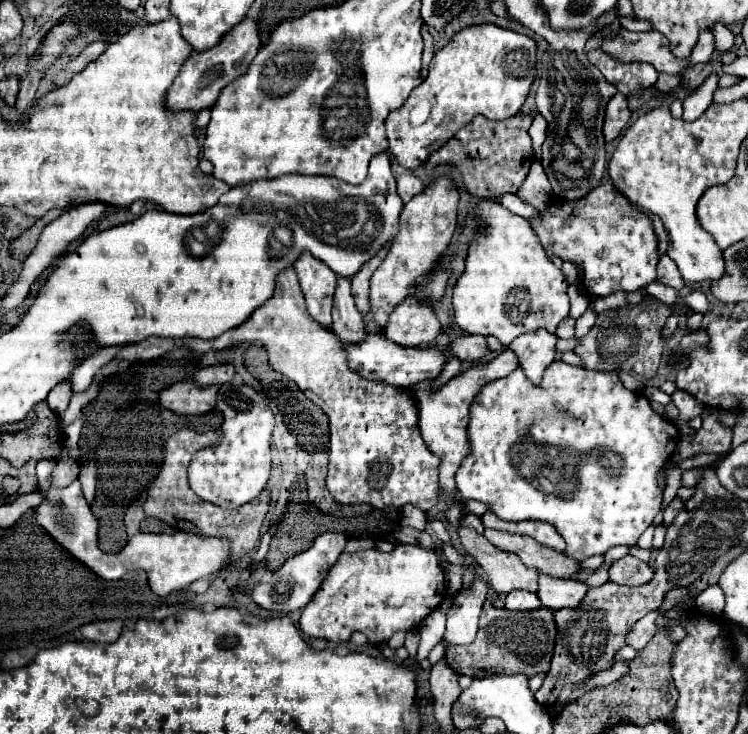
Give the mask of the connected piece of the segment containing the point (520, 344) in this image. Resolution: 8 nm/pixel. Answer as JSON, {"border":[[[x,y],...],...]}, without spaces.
{"border":[[[538,329],[536,333],[524,333],[524,335],[516,337],[516,341],[512,341],[512,345],[508,345],[508,349],[512,349],[516,353],[524,375],[534,385],[540,385],[546,367],[554,361],[556,341],[558,339],[552,333]]]}

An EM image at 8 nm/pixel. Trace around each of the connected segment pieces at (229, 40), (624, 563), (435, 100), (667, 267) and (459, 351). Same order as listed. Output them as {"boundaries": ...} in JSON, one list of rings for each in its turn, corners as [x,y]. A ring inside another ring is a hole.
{"boundaries":[[[[244,19],[238,23],[228,37],[224,37],[216,47],[204,51],[204,53],[192,53],[188,61],[184,61],[176,81],[168,87],[166,93],[166,105],[168,109],[176,111],[192,111],[198,113],[202,109],[210,109],[216,101],[220,91],[234,79],[238,79],[242,73],[246,73],[248,63],[258,53],[260,41],[258,41],[258,27],[252,19]]],[[[632,555],[618,559],[610,567],[610,581],[614,581],[616,585],[636,587],[636,585],[648,583],[652,577],[654,577],[654,569],[646,563],[642,563],[640,559],[632,557]]],[[[492,23],[460,29],[434,55],[428,77],[410,93],[400,109],[386,117],[388,151],[404,169],[418,169],[430,153],[440,149],[476,115],[486,119],[514,117],[528,97],[534,75],[536,43],[528,35]]],[[[668,255],[660,257],[660,263],[658,263],[658,283],[674,287],[676,291],[680,291],[684,287],[684,279],[680,277],[680,271],[678,271],[676,263]]],[[[462,335],[450,345],[450,355],[460,357],[460,361],[464,363],[478,363],[488,353],[490,349],[486,345],[486,337],[482,335]]]]}

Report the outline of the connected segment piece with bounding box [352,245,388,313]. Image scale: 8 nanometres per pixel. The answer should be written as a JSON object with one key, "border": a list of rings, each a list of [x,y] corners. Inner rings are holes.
{"border":[[[388,245],[352,277],[352,297],[360,313],[368,313],[370,309],[370,277],[376,271],[376,267],[382,263],[386,253],[388,253]]]}

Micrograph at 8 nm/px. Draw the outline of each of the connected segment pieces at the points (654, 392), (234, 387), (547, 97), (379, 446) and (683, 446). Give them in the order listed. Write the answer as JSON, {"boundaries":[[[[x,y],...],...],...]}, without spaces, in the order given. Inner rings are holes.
{"boundaries":[[[[648,386],[644,388],[643,394],[648,400],[652,400],[662,405],[667,405],[672,399],[669,395],[661,391],[658,387]]],[[[226,383],[218,391],[218,409],[224,415],[222,439],[216,445],[194,453],[188,467],[188,483],[192,491],[222,509],[236,509],[260,495],[270,477],[270,435],[274,429],[274,413],[260,403],[258,393],[248,385]]],[[[592,63],[574,65],[576,67],[570,69],[546,69],[536,89],[536,109],[548,121],[548,137],[542,145],[542,165],[554,195],[568,201],[586,197],[604,175],[606,141],[602,135],[602,121],[608,101],[618,93]]],[[[286,269],[278,277],[276,293],[268,299],[256,313],[232,333],[224,333],[214,341],[198,341],[188,339],[186,345],[196,351],[214,351],[224,349],[230,345],[240,345],[244,341],[262,341],[268,357],[270,367],[288,379],[292,379],[300,391],[308,395],[322,411],[328,415],[330,421],[330,457],[328,457],[328,475],[326,487],[338,503],[366,503],[372,509],[384,507],[402,507],[406,503],[420,507],[422,511],[432,509],[438,503],[438,467],[440,457],[436,457],[428,445],[424,443],[420,429],[418,429],[418,407],[414,403],[412,389],[400,389],[396,385],[384,385],[378,381],[368,381],[358,373],[350,371],[348,359],[340,339],[318,321],[310,317],[306,311],[304,295],[298,285],[298,277],[294,269]]],[[[706,411],[702,415],[702,427],[696,431],[696,435],[684,437],[678,443],[676,455],[678,459],[688,459],[700,453],[728,453],[732,443],[732,429],[724,427],[714,411]]]]}

